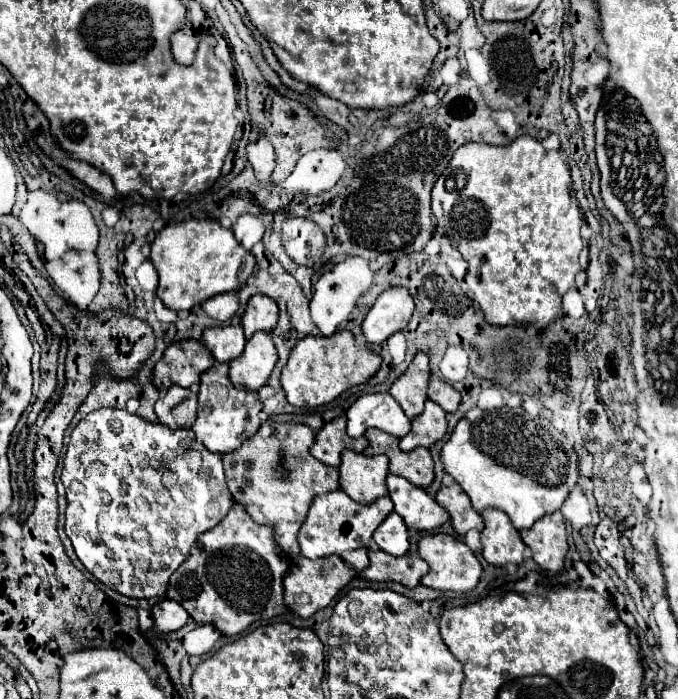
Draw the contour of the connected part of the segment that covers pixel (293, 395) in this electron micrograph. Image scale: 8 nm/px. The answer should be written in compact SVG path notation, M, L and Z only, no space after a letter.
M340 331L330 337L304 337L292 347L288 363L282 369L280 383L292 405L318 407L334 401L342 391L368 381L380 365L382 359L366 347L358 347L350 331Z

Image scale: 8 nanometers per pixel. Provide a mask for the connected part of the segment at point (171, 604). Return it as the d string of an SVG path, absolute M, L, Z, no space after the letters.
M160 599L154 607L152 607L152 629L150 633L172 633L178 631L186 625L188 621L188 613L184 611L184 607L180 607L176 601L172 599Z

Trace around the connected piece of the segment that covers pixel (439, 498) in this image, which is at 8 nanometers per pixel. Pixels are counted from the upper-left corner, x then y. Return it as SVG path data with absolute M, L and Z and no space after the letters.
M452 483L450 487L440 487L434 499L450 513L452 527L458 535L466 535L470 529L476 529L476 531L484 529L484 521L480 513L472 509L468 495L462 491L458 483Z

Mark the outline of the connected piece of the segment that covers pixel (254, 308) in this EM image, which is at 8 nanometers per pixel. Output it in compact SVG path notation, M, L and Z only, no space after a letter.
M264 295L250 297L246 311L242 315L242 327L246 339L250 339L256 331L270 331L278 321L278 307L276 301Z

